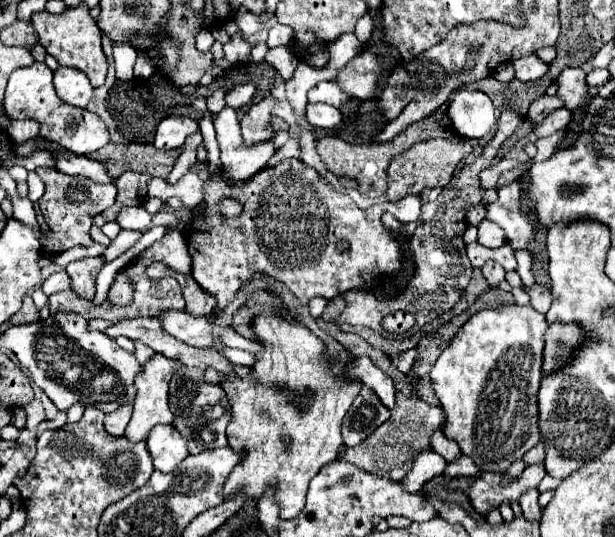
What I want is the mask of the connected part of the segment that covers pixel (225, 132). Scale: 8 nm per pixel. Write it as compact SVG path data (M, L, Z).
M225 107L215 119L217 141L221 149L223 175L231 179L231 183L241 183L253 177L265 163L273 157L273 141L247 145L241 135L240 120L237 111Z

